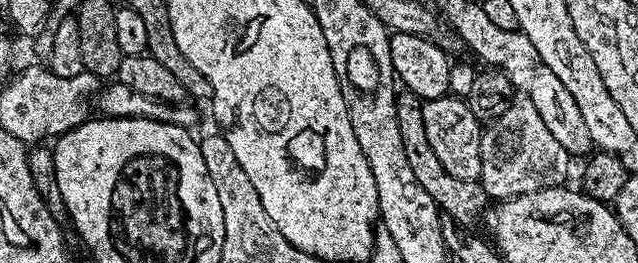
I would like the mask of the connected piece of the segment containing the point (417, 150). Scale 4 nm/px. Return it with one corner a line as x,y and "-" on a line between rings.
401,93
396,100
396,119
398,132
402,132
402,148
406,148
406,161
410,163
418,184
422,184
426,192
430,192
434,204
457,224
467,223
467,218
472,218
475,214
483,215
490,202
484,187
479,181
458,180
456,176
450,176
450,172
442,168
438,156
434,156
434,148
430,148
430,140
426,140
426,120
422,120
422,100
416,94

